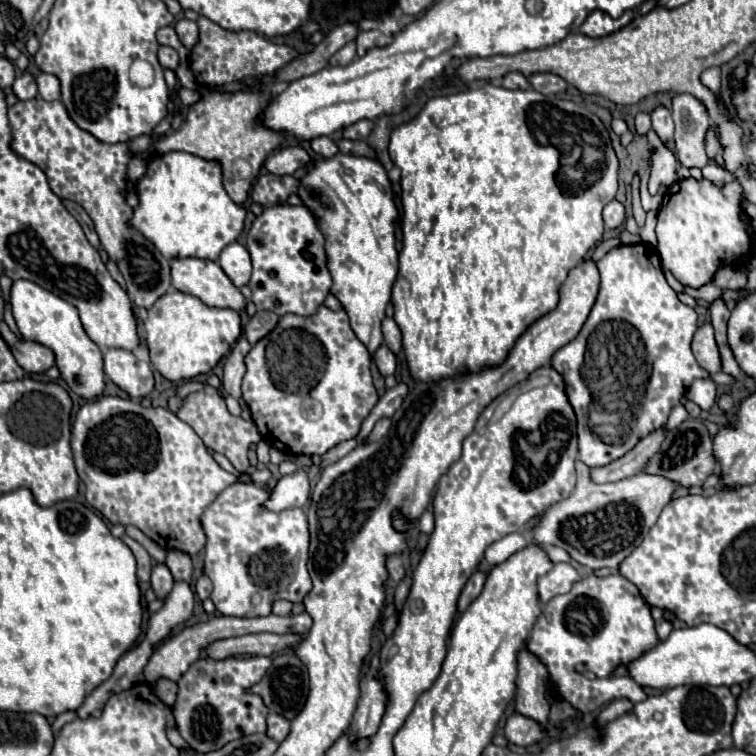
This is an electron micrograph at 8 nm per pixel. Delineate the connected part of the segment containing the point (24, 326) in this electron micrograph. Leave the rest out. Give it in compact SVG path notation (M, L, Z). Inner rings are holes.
M14 280L10 288L10 306L20 334L26 340L48 346L56 354L56 366L66 384L76 394L80 394L82 398L96 398L102 394L104 370L100 348L84 332L78 318L78 310L70 302L58 298L56 294L44 290L42 286L30 280Z

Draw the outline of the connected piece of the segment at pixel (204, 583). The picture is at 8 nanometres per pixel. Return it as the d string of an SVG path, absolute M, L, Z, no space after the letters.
M202 574L196 582L196 594L198 594L200 600L206 600L210 596L210 592L212 592L212 582L208 580L206 574Z

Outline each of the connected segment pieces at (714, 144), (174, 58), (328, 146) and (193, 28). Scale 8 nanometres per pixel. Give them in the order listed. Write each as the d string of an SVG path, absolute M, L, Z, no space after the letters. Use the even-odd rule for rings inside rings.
M712 128L708 130L708 144L706 144L706 154L708 154L708 160L714 164L716 162L716 156L720 152L720 146L718 146L718 140L714 138L714 132Z
M160 46L158 48L158 60L160 60L160 66L162 68L168 68L172 72L176 72L176 68L180 66L178 52L174 48L168 48L168 46Z
M320 136L320 140L312 140L310 144L312 144L312 150L314 150L316 154L324 156L324 158L334 156L334 154L338 152L338 146L336 146L330 138L326 138L326 136Z
M182 18L182 20L178 20L174 24L174 28L176 28L178 38L182 40L182 44L190 50L196 44L196 40L198 40L198 26L196 26L196 22Z

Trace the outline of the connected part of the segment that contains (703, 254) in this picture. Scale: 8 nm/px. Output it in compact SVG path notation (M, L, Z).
M694 178L680 180L678 192L668 194L658 212L658 246L660 260L684 286L702 286L712 280L714 272L722 262L736 264L746 262L752 238L746 224L738 218L742 212L742 186L738 182L728 182L724 188L716 188L708 180L696 182Z

